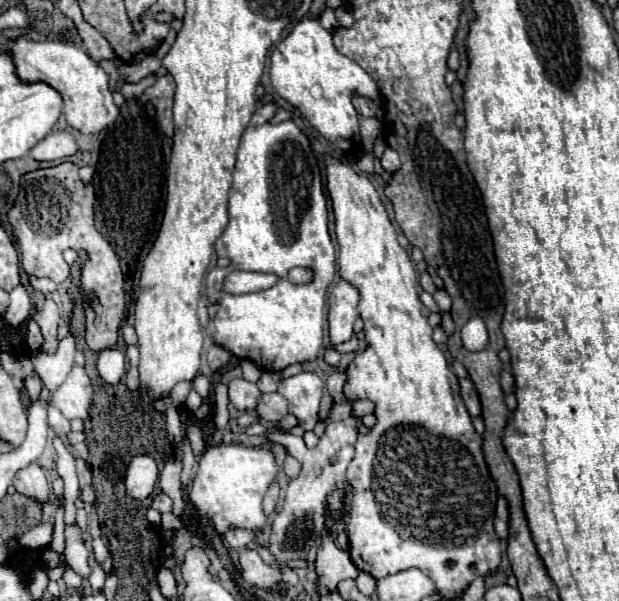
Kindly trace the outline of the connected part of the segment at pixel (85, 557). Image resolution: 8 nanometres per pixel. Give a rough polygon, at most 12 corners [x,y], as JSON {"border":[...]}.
{"border":[[67,526],[65,560],[79,576],[89,578],[89,552],[79,526]]}

